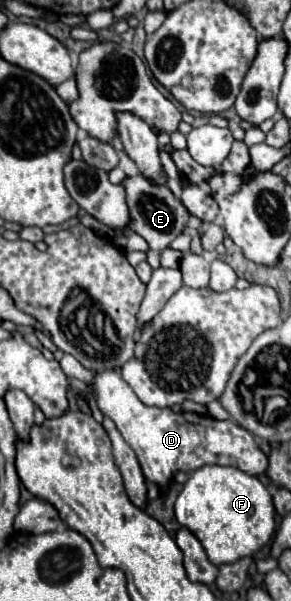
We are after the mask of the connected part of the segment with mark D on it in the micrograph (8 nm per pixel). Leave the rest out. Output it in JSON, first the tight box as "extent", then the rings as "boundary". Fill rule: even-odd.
{"extent":[91,371,267,489],"boundary":[[[95,371],[91,399],[99,411],[109,417],[129,447],[135,451],[147,481],[165,489],[177,471],[195,471],[201,465],[231,465],[249,475],[263,475],[267,469],[267,455],[259,451],[255,437],[233,421],[217,421],[213,417],[199,417],[197,413],[173,413],[171,409],[147,407],[139,401],[133,389],[123,381],[119,371]]]}

